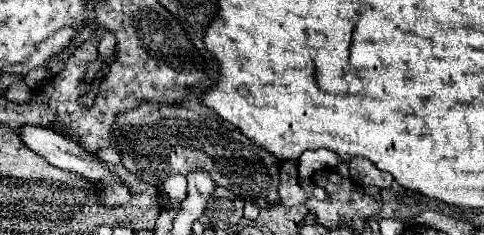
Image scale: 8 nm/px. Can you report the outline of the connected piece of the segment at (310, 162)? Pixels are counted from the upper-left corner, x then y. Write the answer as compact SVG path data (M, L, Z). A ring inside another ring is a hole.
M316 149L316 151L304 151L298 159L298 175L300 175L300 183L304 183L304 187L308 187L308 191L312 191L314 195L318 195L318 199L326 199L326 191L316 187L312 183L312 175L318 169L324 167L336 167L338 165L338 155L328 151L328 149Z

